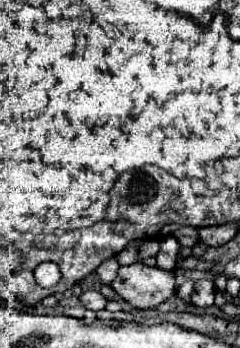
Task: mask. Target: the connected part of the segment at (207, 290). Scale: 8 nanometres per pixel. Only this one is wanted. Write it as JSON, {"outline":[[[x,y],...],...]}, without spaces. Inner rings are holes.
{"outline":[[[196,280],[194,284],[194,292],[190,294],[190,304],[206,308],[214,304],[214,284],[212,280]]]}

